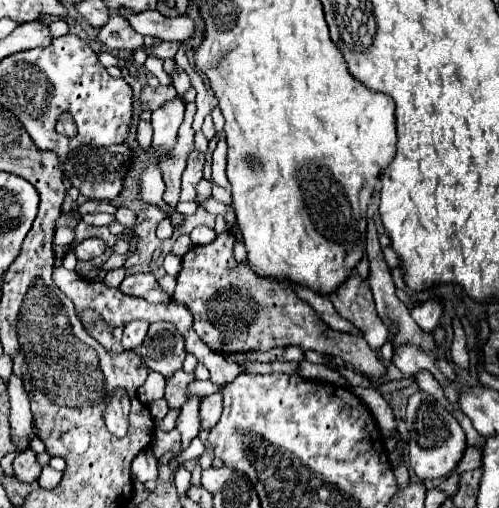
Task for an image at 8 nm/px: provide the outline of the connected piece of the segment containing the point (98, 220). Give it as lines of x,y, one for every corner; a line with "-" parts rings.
83,214
83,220
93,226
109,226
115,218
109,214

